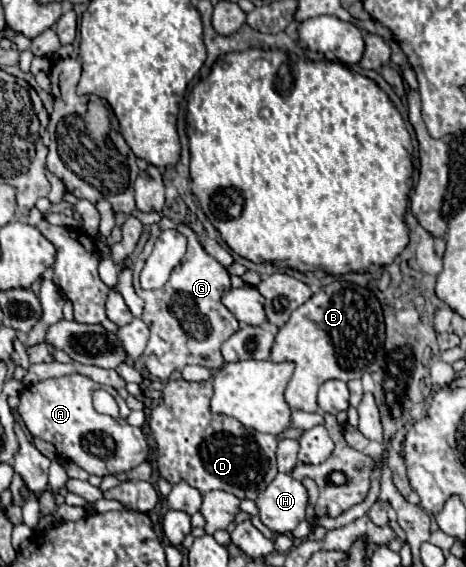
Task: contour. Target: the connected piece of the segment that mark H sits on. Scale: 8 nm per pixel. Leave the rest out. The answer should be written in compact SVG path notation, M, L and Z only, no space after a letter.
M278 473L276 481L260 493L256 505L260 507L262 523L274 533L292 533L292 529L306 517L308 491L288 473Z

